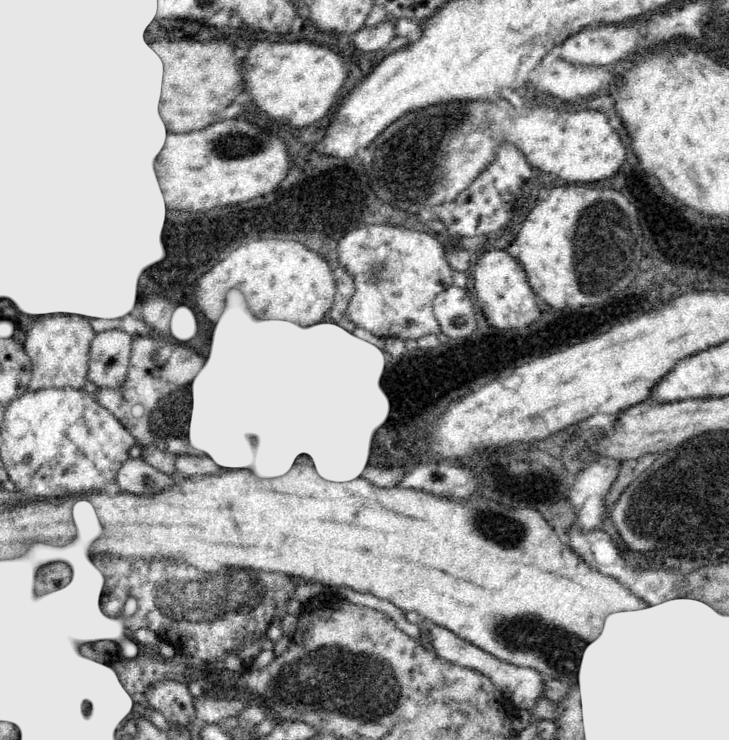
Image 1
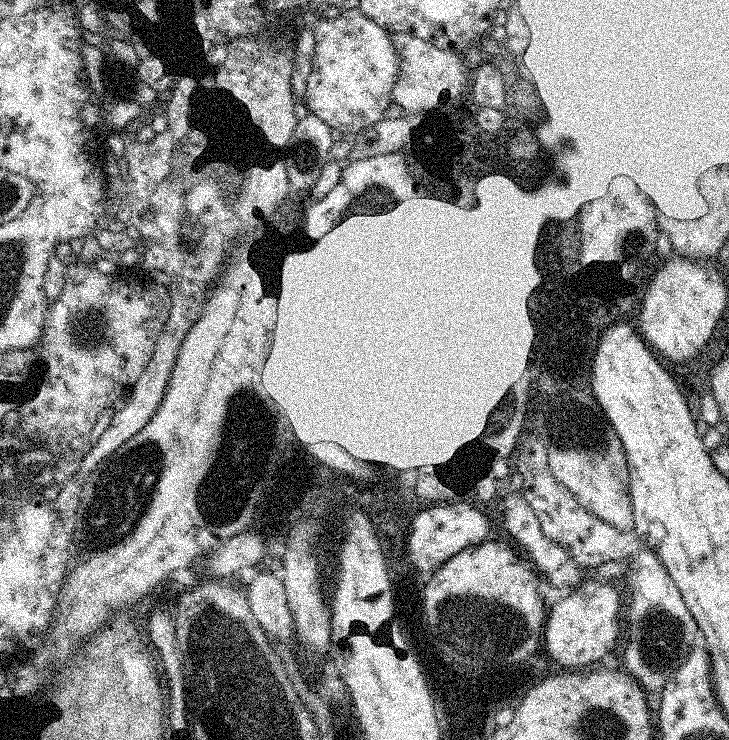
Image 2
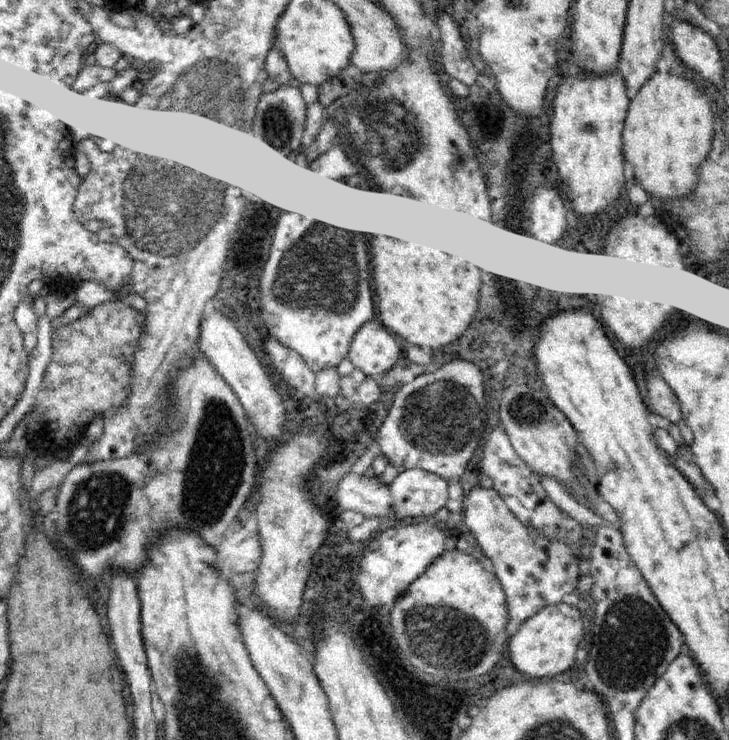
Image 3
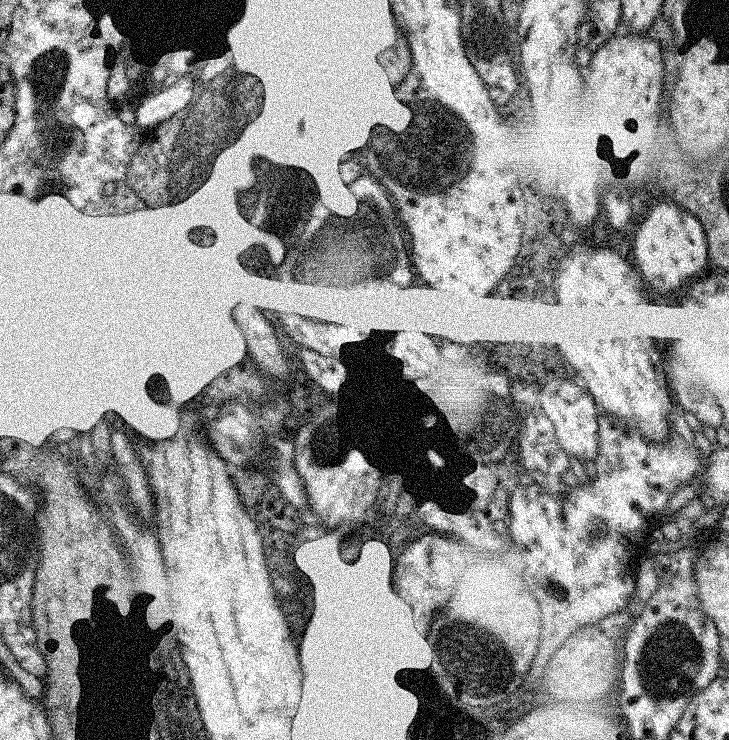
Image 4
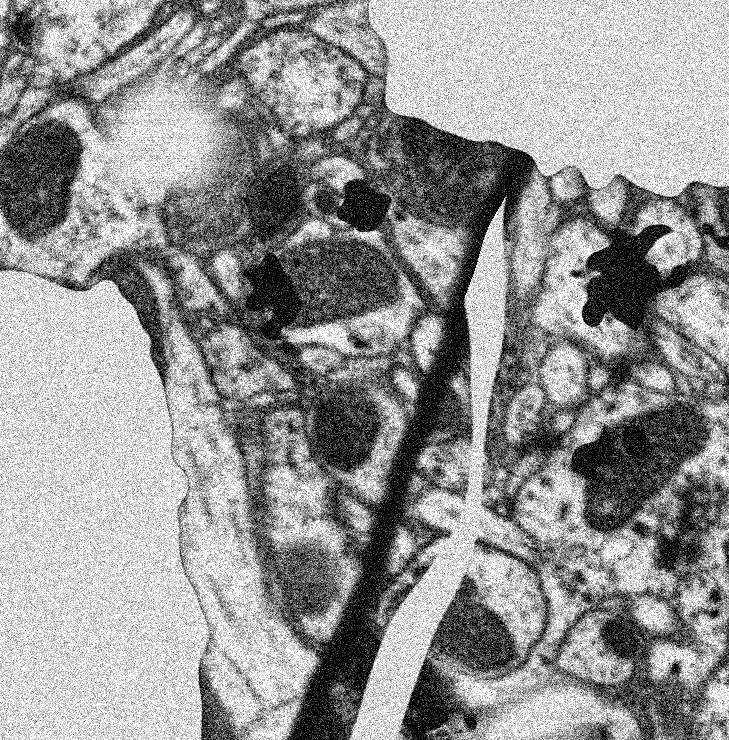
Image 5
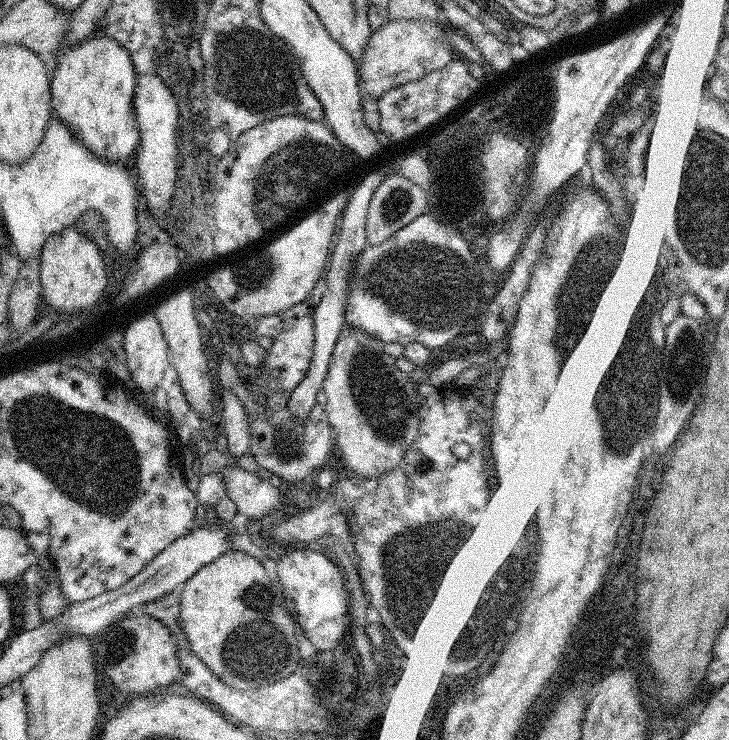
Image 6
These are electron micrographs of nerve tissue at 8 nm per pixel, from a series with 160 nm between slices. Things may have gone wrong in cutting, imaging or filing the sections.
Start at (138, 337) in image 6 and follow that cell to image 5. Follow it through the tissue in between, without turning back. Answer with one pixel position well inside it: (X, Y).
(564, 373)

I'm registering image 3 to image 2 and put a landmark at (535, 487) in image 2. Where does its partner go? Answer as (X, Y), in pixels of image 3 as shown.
(500, 493)

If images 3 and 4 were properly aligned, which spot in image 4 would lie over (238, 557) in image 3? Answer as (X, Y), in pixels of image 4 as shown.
(274, 556)

